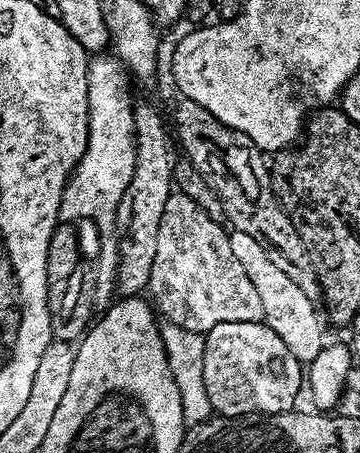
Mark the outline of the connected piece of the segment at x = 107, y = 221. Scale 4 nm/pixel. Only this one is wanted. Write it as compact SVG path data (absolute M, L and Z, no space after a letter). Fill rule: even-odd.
M99 53L87 68L89 125L87 148L63 190L59 218L63 221L92 219L103 235L114 236L115 211L135 168L135 108L127 88L127 71L112 53Z

